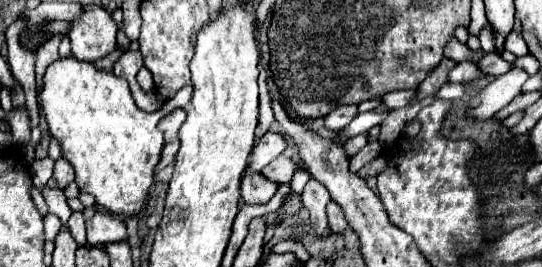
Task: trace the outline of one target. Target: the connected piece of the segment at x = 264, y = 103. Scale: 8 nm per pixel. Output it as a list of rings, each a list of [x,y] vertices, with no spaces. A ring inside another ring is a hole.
[[[259,56],[257,66],[259,70],[258,85],[259,85],[259,119],[258,123],[261,126],[261,135],[269,131],[272,123],[275,121],[271,100],[267,89],[267,75],[262,66],[262,56]]]

